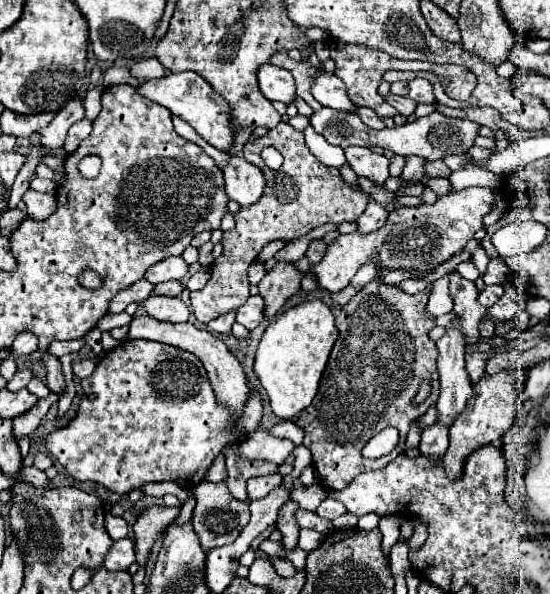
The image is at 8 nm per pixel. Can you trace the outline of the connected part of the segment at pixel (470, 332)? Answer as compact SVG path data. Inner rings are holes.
M458 272L450 274L450 298L454 300L454 312L460 318L460 332L466 336L466 346L474 346L482 340L478 322L486 314L486 308L478 302L476 284L464 280Z

